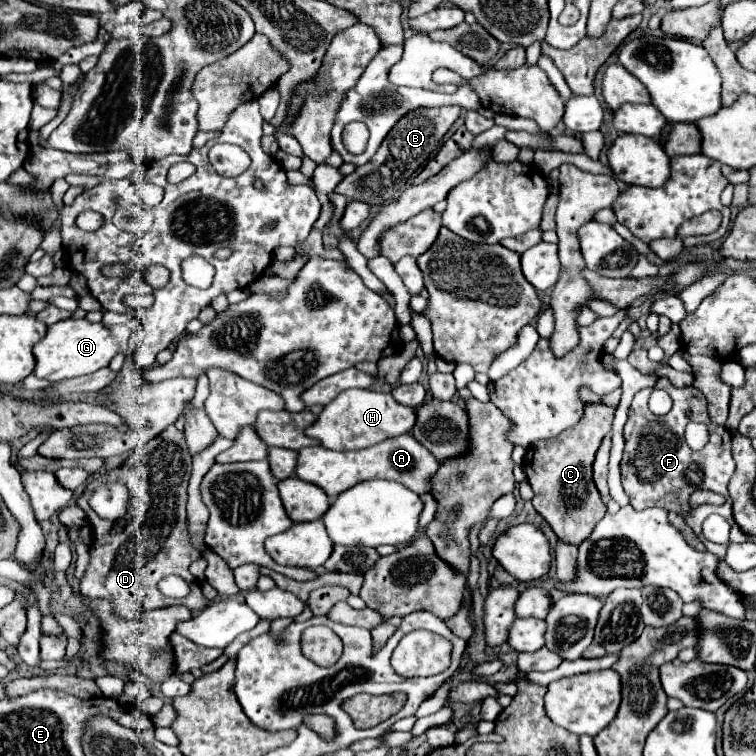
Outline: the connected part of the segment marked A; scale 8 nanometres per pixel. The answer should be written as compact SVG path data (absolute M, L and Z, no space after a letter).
M405 433L359 451L329 451L325 447L305 447L297 455L295 475L303 481L321 487L329 499L335 499L341 491L367 479L397 481L421 495L429 491L429 479L437 471L437 467L439 461L419 441L415 441L413 435Z

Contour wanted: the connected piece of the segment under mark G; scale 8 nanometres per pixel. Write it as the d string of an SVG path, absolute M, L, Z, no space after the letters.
M67 319L47 327L47 335L33 347L35 355L35 375L47 381L63 381L81 375L95 373L101 367L107 367L117 355L119 345L111 337L109 329L101 323L91 323L87 319Z

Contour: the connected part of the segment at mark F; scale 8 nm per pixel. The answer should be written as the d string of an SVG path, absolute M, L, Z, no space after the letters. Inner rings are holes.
M661 377L657 381L657 389L665 389L673 399L673 409L665 417L657 417L649 411L649 395L651 389L641 389L629 407L629 419L625 423L625 451L621 459L621 477L623 477L623 489L631 499L633 509L649 509L649 507L663 507L667 511L675 511L679 515L685 515L687 525L693 529L693 533L701 539L701 523L707 515L719 513L729 523L733 523L731 513L731 501L727 495L727 483L733 475L733 459L731 459L731 433L725 427L717 427L709 421L707 415L707 401L705 395L695 387L677 389L669 383L669 379ZM687 409L691 409L691 415L687 417ZM691 421L705 423L709 427L709 443L701 451L693 451L685 441L685 427ZM695 489L709 489L713 493L721 493L727 497L727 503L721 507L703 505L691 511L689 515L689 495Z

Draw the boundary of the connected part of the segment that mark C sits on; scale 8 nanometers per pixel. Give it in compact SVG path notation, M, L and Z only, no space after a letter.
M593 403L587 405L585 409L591 409L591 419L589 417L581 419L573 429L565 429L565 433L561 433L555 439L535 441L523 459L523 471L527 463L535 473L527 475L527 481L535 491L535 497L531 501L535 511L551 525L551 529L561 541L575 545L579 545L585 537L589 537L593 525L597 525L597 521L607 511L593 483L591 463L603 437L611 431L615 415L615 409L605 403Z

